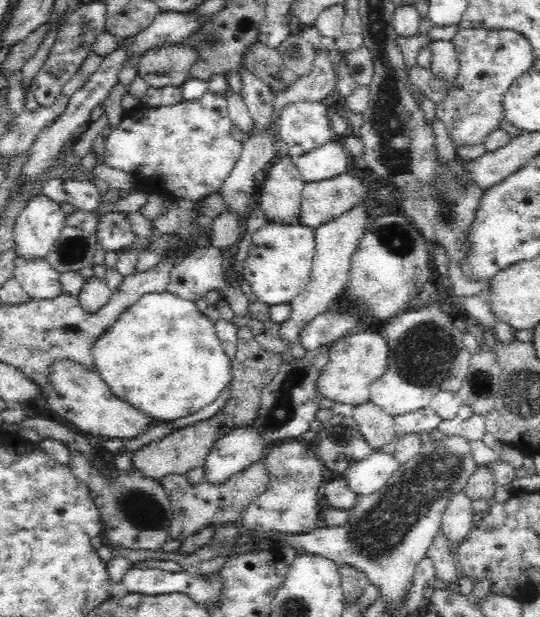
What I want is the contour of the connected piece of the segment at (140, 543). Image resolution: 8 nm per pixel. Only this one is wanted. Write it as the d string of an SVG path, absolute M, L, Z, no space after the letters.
M72 449L71 462L66 462L72 470L87 483L90 492L92 493L94 502L100 510L101 518L103 519L103 536L104 543L115 550L123 544L127 548L135 550L155 550L159 548L166 540L166 528L172 519L172 507L169 503L169 498L163 489L163 485L159 481L151 480L141 476L137 471L130 474L119 476L117 480L110 478L108 474L101 474L97 468L89 467L89 463L79 453L75 453Z

